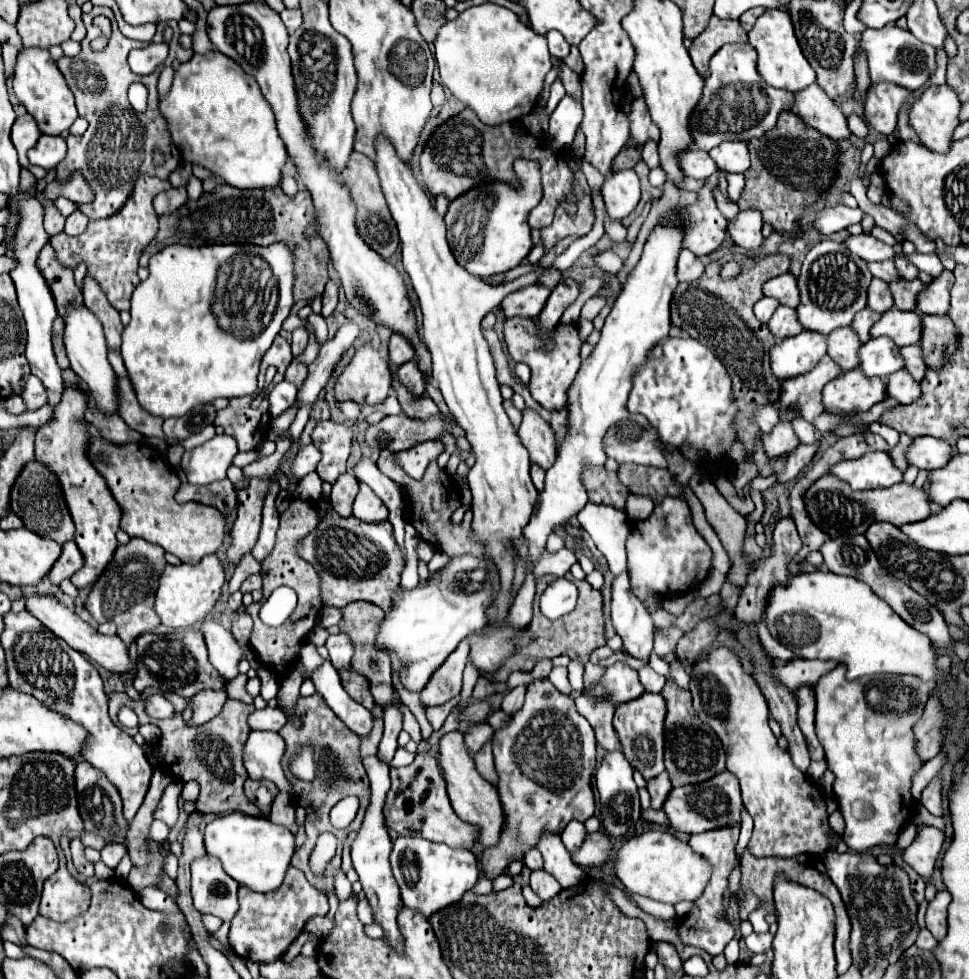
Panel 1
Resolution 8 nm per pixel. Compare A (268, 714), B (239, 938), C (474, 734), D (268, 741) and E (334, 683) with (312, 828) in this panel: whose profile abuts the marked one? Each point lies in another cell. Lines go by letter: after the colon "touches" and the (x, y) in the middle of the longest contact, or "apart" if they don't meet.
A: touches (285, 717)
B: touches (302, 872)
C: apart
D: touches (292, 786)
E: touches (336, 715)

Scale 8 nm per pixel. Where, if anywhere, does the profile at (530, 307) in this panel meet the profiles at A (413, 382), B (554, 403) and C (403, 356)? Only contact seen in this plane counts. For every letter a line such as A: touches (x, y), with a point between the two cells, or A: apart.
A: apart
B: touches (520, 317)
C: apart

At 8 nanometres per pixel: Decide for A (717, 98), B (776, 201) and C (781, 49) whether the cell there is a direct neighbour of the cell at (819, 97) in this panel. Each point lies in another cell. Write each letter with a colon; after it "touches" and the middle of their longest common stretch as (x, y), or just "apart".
A: touches (792, 101)
B: touches (812, 126)
C: touches (804, 88)

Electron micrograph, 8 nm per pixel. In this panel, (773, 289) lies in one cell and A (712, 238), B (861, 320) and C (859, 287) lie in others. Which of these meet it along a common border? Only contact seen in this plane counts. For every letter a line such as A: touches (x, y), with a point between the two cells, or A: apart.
A: apart
B: apart
C: touches (798, 292)

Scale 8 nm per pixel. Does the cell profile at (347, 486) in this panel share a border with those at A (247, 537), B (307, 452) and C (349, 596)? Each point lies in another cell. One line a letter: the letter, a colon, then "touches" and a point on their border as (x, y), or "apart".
A: apart
B: apart
C: touches (336, 510)

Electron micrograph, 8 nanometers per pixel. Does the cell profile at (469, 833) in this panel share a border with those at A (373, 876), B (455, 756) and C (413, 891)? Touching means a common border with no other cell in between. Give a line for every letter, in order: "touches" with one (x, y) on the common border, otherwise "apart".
A: touches (385, 800)
B: touches (450, 800)
C: touches (436, 842)

